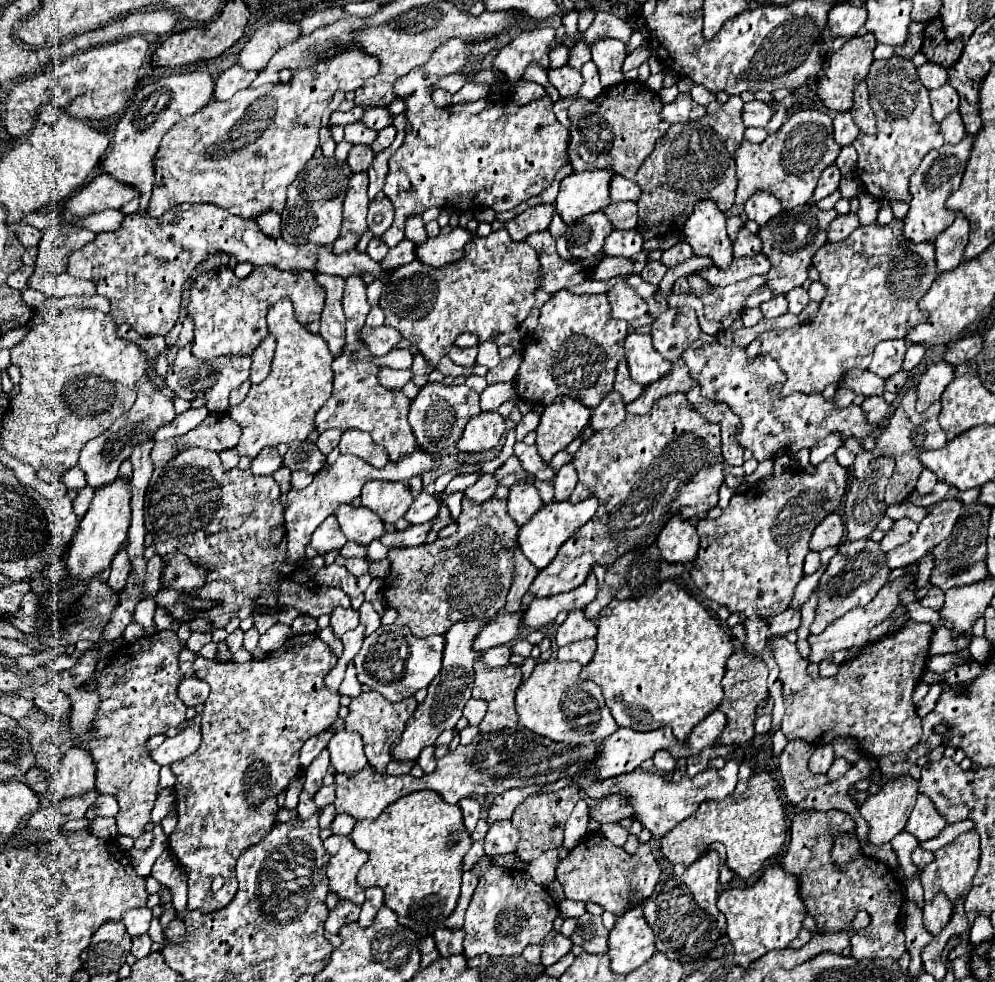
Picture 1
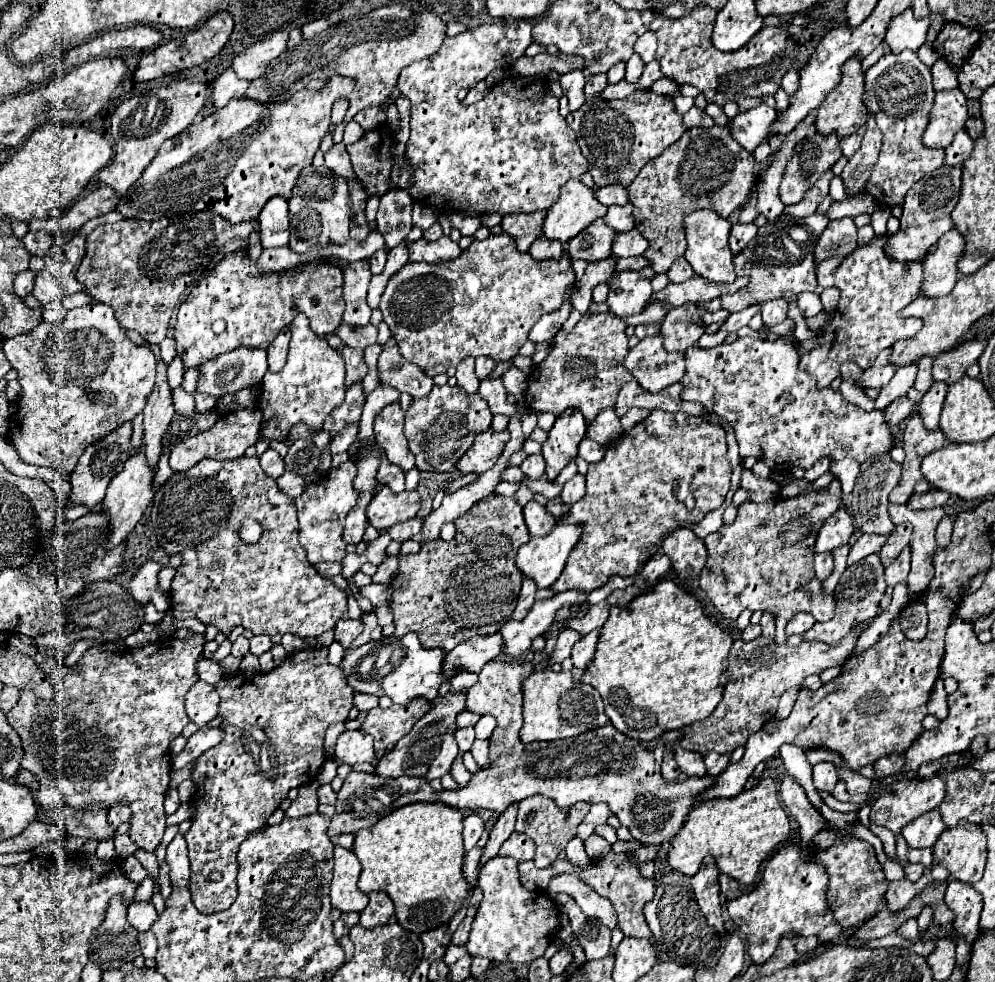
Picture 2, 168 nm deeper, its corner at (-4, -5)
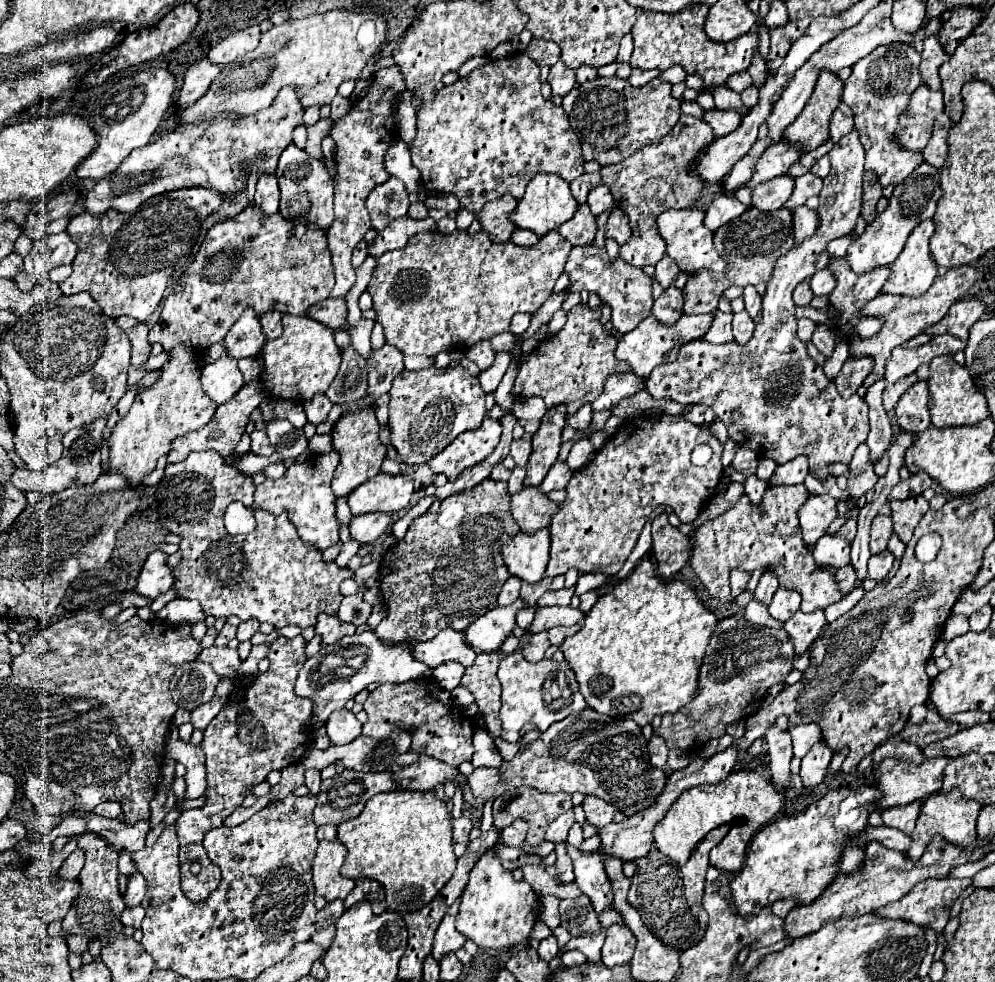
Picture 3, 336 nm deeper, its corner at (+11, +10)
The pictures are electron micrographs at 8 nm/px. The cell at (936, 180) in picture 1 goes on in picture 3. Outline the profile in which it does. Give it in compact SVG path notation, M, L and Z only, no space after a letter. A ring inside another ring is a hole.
M923 162L919 168L913 170L913 174L905 182L895 186L893 196L889 198L887 210L883 214L879 214L877 220L865 228L863 236L857 238L849 246L849 252L845 258L847 258L849 266L853 268L853 272L865 274L865 272L871 272L873 268L893 264L895 258L901 254L905 240L909 238L913 228L917 224L921 224L923 220L933 218L941 194L943 194L943 190L939 186L939 170L929 166L927 162Z

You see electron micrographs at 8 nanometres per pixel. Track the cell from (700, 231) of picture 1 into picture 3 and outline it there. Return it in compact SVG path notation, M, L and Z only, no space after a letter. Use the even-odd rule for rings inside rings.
M697 208L665 210L657 218L657 228L659 228L661 238L667 244L667 254L687 274L697 272L701 268L707 268L707 270L713 270L713 272L723 272L725 270L725 262L721 260L721 256L717 254L717 250L713 246L713 232L709 228L705 228L703 218L705 218L705 214L701 210L697 210Z

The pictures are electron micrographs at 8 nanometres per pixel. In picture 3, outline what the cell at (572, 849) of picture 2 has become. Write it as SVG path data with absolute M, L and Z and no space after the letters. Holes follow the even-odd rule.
M567 846L567 852L575 864L575 882L589 896L597 914L613 908L613 890L609 878L605 876L605 866L595 852L583 854L575 846Z

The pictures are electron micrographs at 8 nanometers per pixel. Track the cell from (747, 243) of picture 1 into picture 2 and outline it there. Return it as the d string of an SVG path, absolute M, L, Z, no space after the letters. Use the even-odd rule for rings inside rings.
M734 223L732 231L730 231L730 249L734 255L738 255L742 251L742 247L746 247L754 237L756 237L758 227L754 223L742 225L742 223Z

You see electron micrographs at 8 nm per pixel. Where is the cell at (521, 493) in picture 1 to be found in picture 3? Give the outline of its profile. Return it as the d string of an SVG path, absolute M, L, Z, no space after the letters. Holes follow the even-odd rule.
M523 488L519 494L511 496L511 514L525 534L547 528L557 508L559 504L549 500L539 488Z

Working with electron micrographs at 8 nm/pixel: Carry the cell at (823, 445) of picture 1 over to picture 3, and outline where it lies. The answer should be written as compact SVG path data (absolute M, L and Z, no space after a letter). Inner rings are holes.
M797 456L795 460L783 464L783 466L777 466L775 474L771 476L769 484L771 486L787 486L787 484L803 484L805 476L809 474L809 468L807 468L807 458L805 456Z

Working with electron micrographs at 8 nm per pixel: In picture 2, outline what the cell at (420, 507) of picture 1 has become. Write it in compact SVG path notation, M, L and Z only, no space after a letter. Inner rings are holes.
M414 517L414 519L406 521L406 523L400 523L400 525L396 525L396 527L390 527L388 533L390 533L390 537L396 539L396 541L406 541L406 539L414 537L416 533L420 533L422 525L424 525L424 519L422 519L422 517Z

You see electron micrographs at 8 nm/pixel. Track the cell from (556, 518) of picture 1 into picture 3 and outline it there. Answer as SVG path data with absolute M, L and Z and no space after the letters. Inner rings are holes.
M543 528L535 534L519 532L501 548L501 556L511 576L525 582L543 580L549 562L549 530Z

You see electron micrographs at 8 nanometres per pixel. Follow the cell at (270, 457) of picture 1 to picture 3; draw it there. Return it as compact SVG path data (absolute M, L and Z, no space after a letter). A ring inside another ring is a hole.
M255 430L251 434L251 452L257 454L257 456L271 456L273 454L273 448L269 444L269 438L265 432L259 432Z

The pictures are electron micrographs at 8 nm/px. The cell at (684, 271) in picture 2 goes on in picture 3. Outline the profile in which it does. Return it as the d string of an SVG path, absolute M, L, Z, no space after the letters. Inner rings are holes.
M663 256L655 266L655 280L661 284L661 288L669 288L679 272L681 270L677 268L677 264L669 256Z

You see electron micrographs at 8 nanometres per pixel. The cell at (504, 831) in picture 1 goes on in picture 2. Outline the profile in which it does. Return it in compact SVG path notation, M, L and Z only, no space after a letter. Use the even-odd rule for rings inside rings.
M512 833L500 847L502 857L514 857L516 861L528 861L534 857L534 841L524 833Z

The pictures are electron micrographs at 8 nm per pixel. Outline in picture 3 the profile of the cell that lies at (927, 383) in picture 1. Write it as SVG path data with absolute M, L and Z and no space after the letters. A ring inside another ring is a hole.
M925 382L913 384L901 396L901 400L895 406L895 416L897 416L897 424L903 432L919 434L931 426L927 400L929 400L929 392L927 392Z

